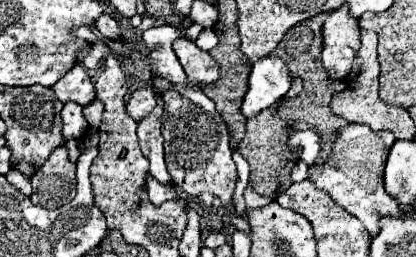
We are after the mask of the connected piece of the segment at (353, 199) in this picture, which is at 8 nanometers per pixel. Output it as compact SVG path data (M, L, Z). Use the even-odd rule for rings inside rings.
M347 125L339 131L339 139L333 143L329 161L325 165L309 167L309 177L315 181L315 185L327 191L335 203L353 213L371 235L377 233L377 219L381 215L399 213L397 201L383 189L385 159L395 141L395 135L389 131L373 131L367 125Z

